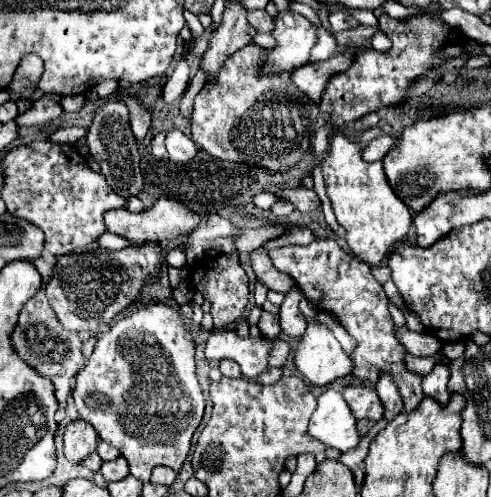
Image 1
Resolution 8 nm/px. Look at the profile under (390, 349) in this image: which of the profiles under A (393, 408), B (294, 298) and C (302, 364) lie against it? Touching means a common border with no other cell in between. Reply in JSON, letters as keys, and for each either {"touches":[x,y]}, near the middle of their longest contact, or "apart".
{"A":{"touches":[395,386]},"B":{"touches":[299,290]},"C":{"touches":[311,304]}}

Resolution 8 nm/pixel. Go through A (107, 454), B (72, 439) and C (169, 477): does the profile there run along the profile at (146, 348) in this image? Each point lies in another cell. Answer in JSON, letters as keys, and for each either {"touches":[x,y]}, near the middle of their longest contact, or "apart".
{"A":{"touches":[111,444]},"B":{"touches":[91,426]},"C":{"touches":[161,465]}}

